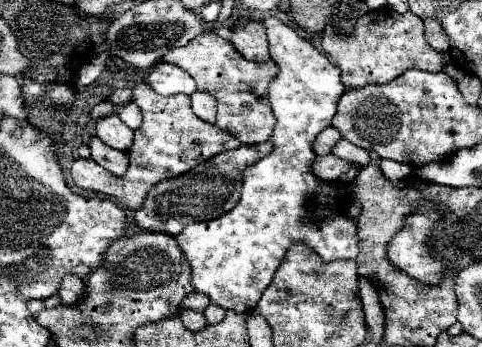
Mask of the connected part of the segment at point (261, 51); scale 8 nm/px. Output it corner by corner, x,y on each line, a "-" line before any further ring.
249,21
243,29
231,29
233,47
249,61
269,61
267,35
261,21

